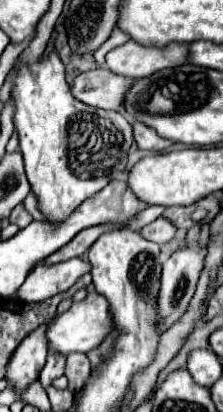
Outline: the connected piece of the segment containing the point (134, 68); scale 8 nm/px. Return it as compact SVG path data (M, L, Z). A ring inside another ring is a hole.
M130 39L128 43L112 49L106 55L106 67L118 75L142 79L150 77L160 69L184 65L188 61L188 51L188 45L170 43L166 49L156 49L142 47L140 43L134 43Z

